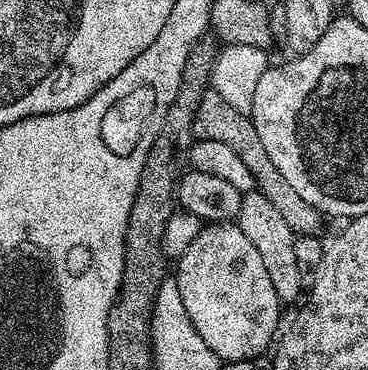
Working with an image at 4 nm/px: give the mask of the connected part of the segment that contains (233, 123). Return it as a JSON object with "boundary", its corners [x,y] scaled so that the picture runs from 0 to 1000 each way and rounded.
{"boundary":[[[568,238],[549,259],[549,281],[538,281],[538,303],[527,303],[522,368],[524,376],[595,378],[622,400],[636,400],[636,411],[647,411],[647,422],[666,438],[668,454],[679,454],[679,470],[696,489],[696,514],[717,524],[723,541],[734,541],[734,551],[745,551],[745,562],[766,584],[766,595],[777,595],[777,605],[788,605],[796,632],[813,638],[872,630],[875,581],[870,570],[853,565],[842,551],[832,551],[832,541],[821,541],[821,530],[810,530],[810,519],[799,519],[799,508],[788,508],[788,497],[777,497],[766,465],[755,465],[755,454],[745,454],[745,432],[734,432],[723,400],[712,400],[712,378],[701,378],[701,357],[679,346],[677,311],[647,303],[647,292],[633,292],[614,270],[603,270],[603,259],[592,259],[587,243]]]}

